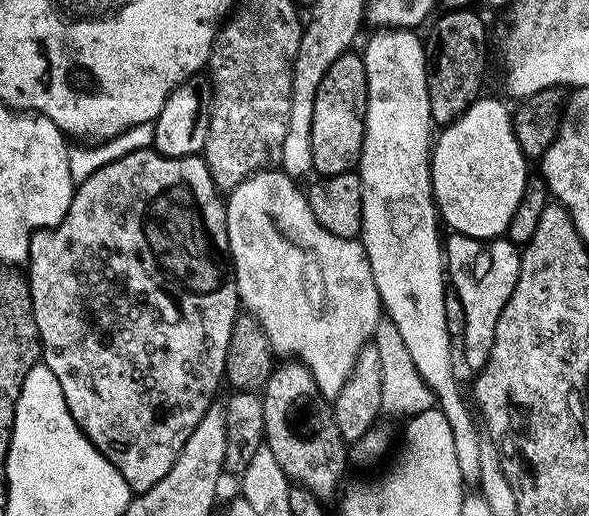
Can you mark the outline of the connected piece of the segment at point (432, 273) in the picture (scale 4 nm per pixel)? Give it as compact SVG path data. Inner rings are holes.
M382 28L372 32L365 49L361 51L367 71L368 101L365 114L363 149L360 151L361 234L359 236L371 265L372 277L379 290L382 308L399 331L409 350L420 377L430 388L436 406L447 417L454 434L455 457L466 486L476 486L481 477L479 427L463 399L455 377L453 348L445 322L444 297L447 290L447 271L444 262L443 241L439 237L439 216L433 199L433 179L430 176L433 122L430 117L430 99L427 97L426 55L422 38L408 28Z

